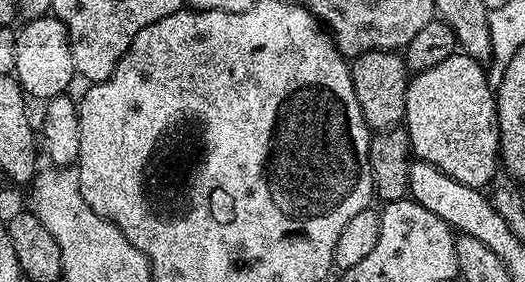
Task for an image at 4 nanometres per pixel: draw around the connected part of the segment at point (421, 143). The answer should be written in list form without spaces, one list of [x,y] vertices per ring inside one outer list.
[[[453,53],[438,65],[417,72],[406,85],[404,126],[410,134],[411,152],[421,162],[436,165],[436,169],[460,181],[460,185],[486,189],[495,182],[494,174],[500,171],[500,148],[496,95],[490,86],[487,68],[482,67],[485,66],[471,55]]]

